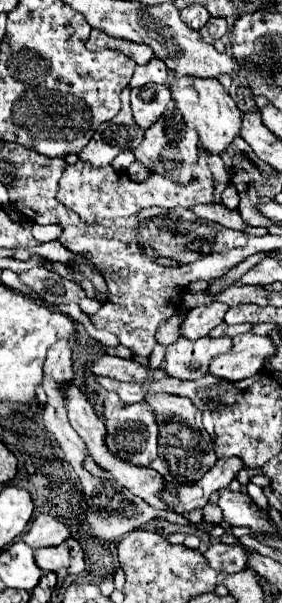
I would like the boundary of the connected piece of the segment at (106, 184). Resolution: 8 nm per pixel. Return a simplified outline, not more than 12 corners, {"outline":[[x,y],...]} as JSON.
{"outline":[[200,149],[194,181],[154,171],[68,165],[56,199],[82,221],[132,217],[140,209],[214,203]]}

